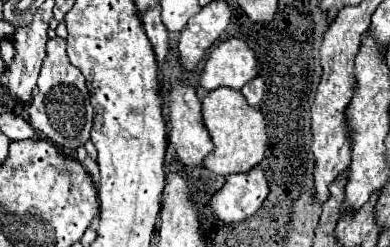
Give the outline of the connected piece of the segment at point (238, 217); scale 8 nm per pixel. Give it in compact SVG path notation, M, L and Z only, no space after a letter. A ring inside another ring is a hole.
M261 166L245 174L231 174L211 198L213 214L223 222L241 222L253 216L269 194L269 182Z

